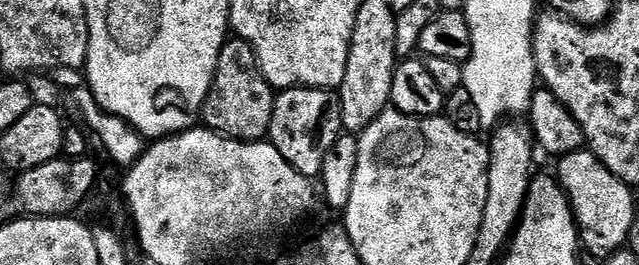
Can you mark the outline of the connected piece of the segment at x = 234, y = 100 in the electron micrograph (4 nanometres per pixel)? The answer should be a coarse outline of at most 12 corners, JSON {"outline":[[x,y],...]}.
{"outline":[[254,46],[218,58],[205,126],[234,141],[270,134],[275,88]]}

